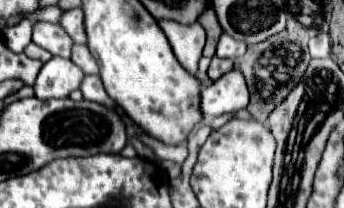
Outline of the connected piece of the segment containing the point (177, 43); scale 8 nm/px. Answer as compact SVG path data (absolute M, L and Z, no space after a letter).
M171 20L159 22L165 36L169 38L169 44L177 56L177 60L181 62L181 66L189 72L195 74L197 72L197 64L205 46L205 30L201 28L201 24L177 24Z

